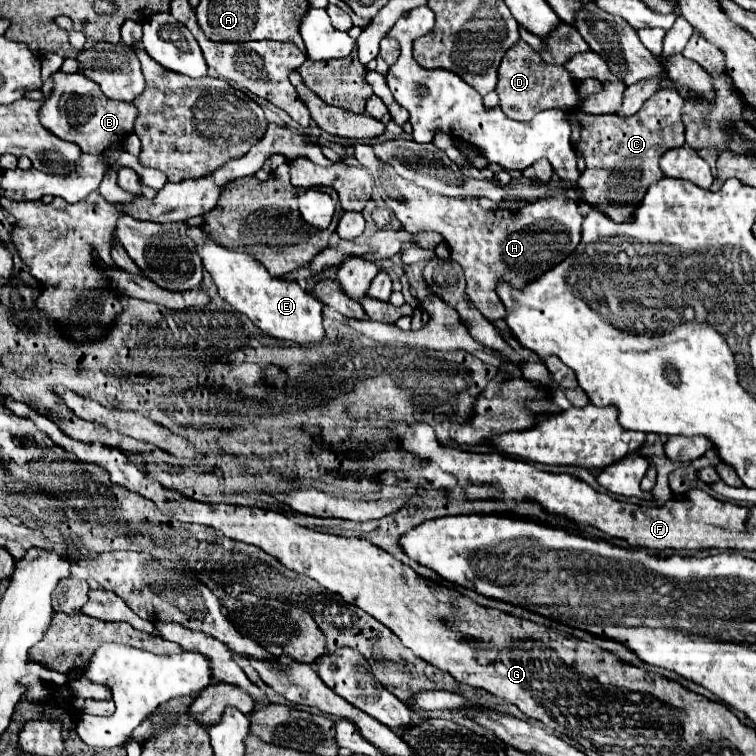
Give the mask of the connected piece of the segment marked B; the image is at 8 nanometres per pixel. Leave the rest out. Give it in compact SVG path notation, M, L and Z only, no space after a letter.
M58 70L52 78L54 92L40 110L40 122L58 138L78 144L84 154L100 156L112 144L124 144L126 136L134 132L134 120L138 116L134 104L106 98L100 86L80 72L64 74Z

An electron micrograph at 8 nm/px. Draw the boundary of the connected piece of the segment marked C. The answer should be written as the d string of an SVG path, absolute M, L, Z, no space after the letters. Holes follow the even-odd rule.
M664 88L644 102L644 106L630 118L620 118L616 114L590 116L590 124L584 124L584 130L574 130L574 152L586 158L586 170L576 182L578 200L600 208L600 212L604 212L610 220L632 220L636 204L640 204L644 192L650 184L662 178L658 168L660 156L666 150L684 146L682 106L684 100L678 92ZM614 182L632 182L632 190L614 190Z

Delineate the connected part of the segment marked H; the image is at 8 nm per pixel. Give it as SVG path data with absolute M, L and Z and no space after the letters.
M396 176L394 188L398 188L398 194L388 196L384 202L392 208L392 212L408 232L414 234L420 230L432 230L444 236L450 246L450 258L456 260L466 274L468 298L488 320L498 320L506 314L504 304L500 302L494 290L500 278L520 288L544 274L544 270L550 270L560 264L566 256L574 252L580 242L580 228L584 218L578 212L578 204L564 194L548 196L546 222L544 216L534 216L530 212L532 208L484 210L480 208L478 198L450 198L432 194L400 176Z

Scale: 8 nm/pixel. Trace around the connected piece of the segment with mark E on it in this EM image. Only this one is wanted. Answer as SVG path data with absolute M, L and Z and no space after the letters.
M200 226L188 228L188 236L196 240L198 254L204 260L204 268L212 274L214 284L218 286L220 296L236 310L246 314L256 328L260 328L270 338L290 340L296 344L312 344L324 340L322 328L322 304L298 286L298 282L288 282L284 278L272 278L264 272L264 266L258 264L248 254L236 254L212 242Z

